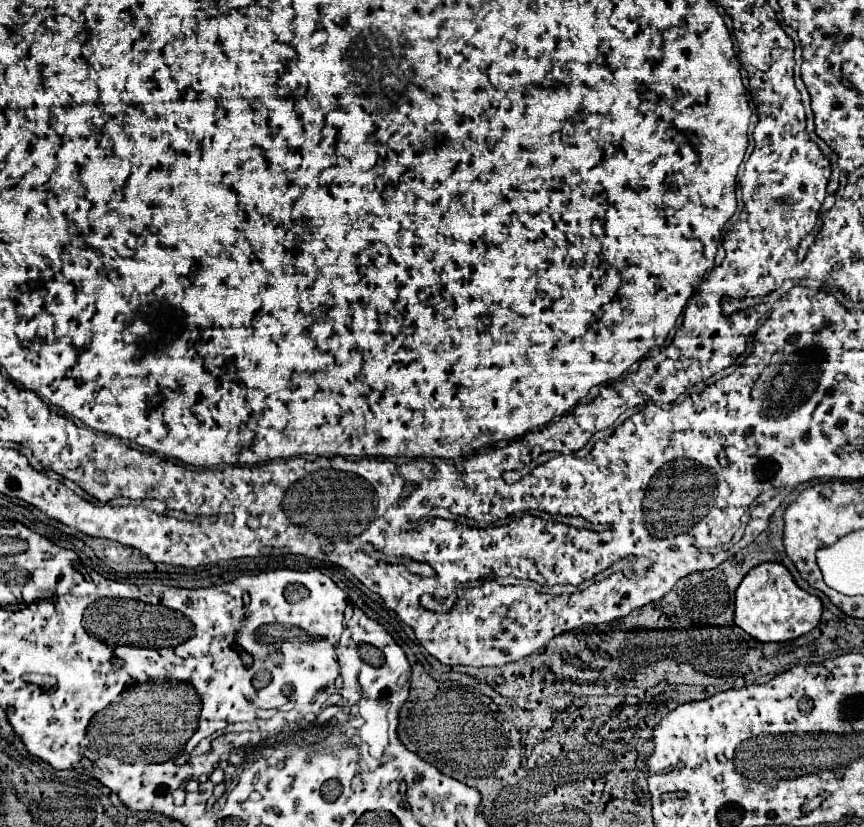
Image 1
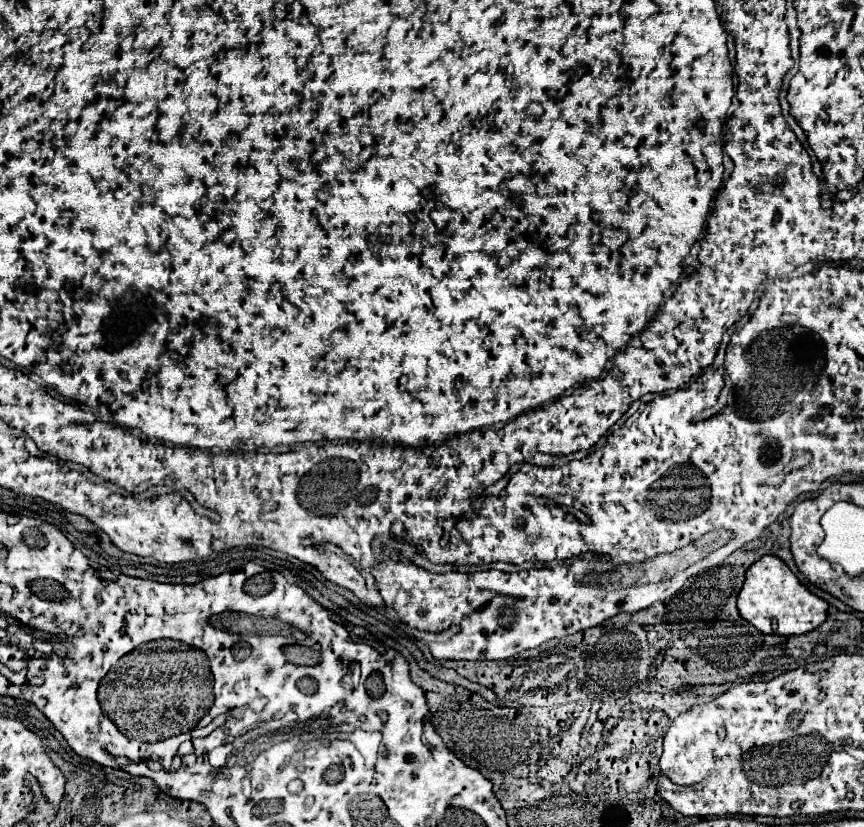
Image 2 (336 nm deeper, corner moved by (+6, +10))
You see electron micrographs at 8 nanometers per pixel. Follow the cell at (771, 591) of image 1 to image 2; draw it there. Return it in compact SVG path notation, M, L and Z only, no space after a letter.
M764 555L746 571L746 579L738 595L738 611L758 631L790 637L804 635L820 627L826 621L828 603L812 595L782 559L774 555Z

